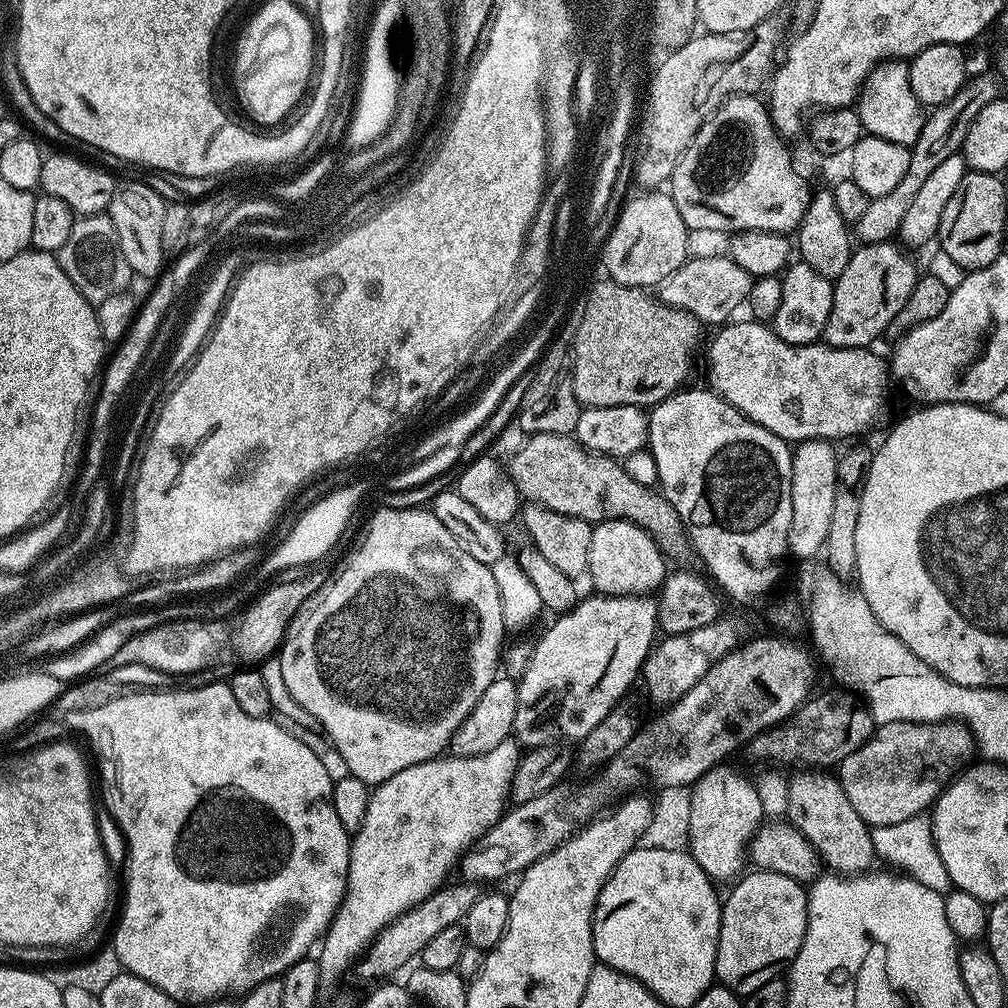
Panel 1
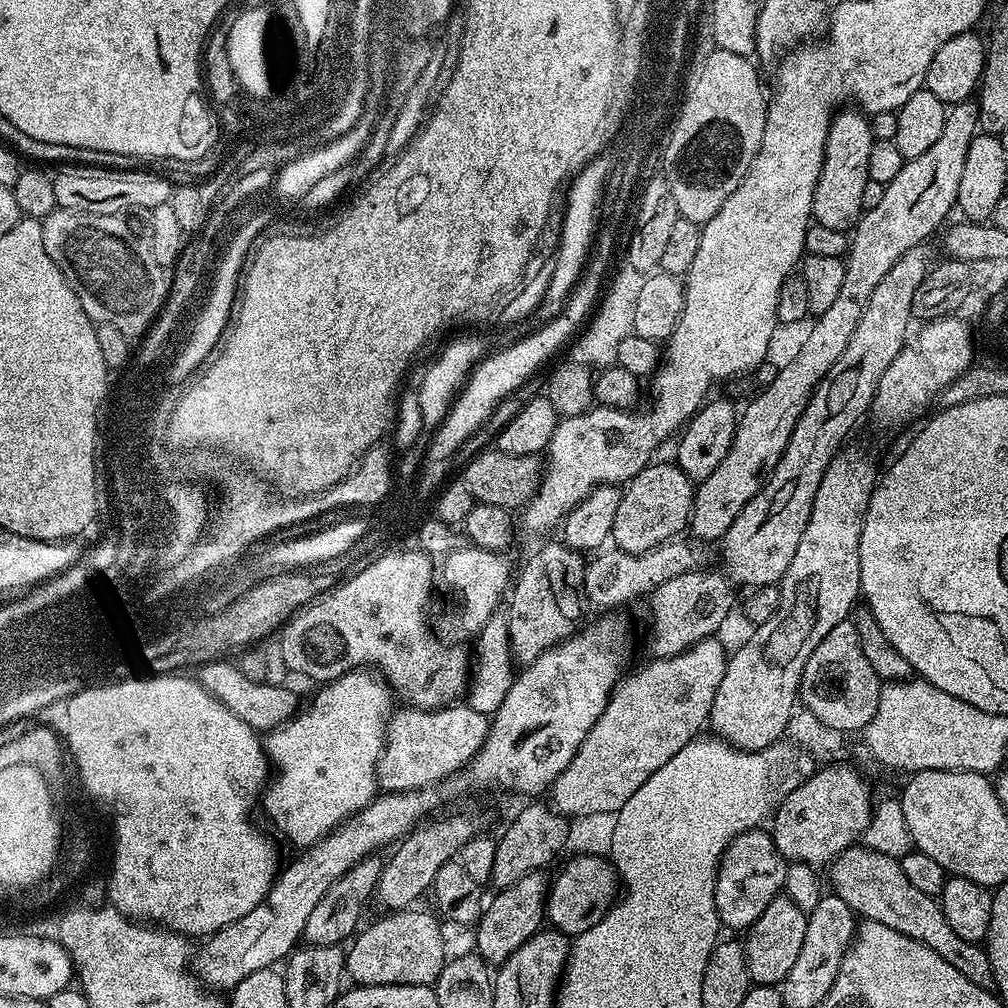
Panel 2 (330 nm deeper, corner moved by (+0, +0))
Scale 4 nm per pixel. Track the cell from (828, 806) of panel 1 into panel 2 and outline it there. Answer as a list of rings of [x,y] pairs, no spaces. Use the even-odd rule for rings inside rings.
[[[853,846],[832,861],[830,871],[831,891],[840,896],[857,917],[882,922],[882,926],[890,926],[890,930],[898,930],[910,938],[921,940],[930,946],[930,950],[934,950],[934,954],[942,954],[942,958],[946,958],[946,962],[950,962],[958,974],[966,974],[974,986],[986,989],[993,987],[992,963],[987,951],[980,944],[958,938],[958,934],[950,930],[950,922],[946,922],[946,914],[939,899],[916,889],[910,883],[910,878],[906,878],[897,857],[875,852],[867,846]]]

